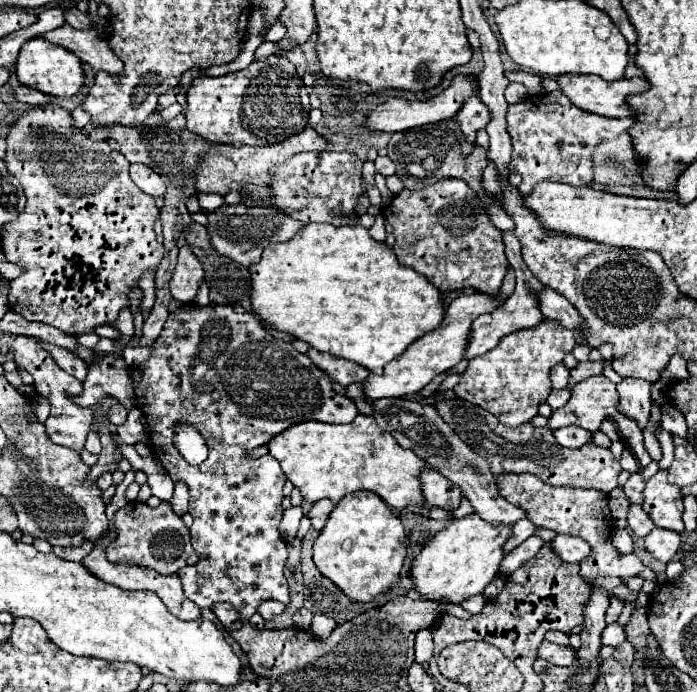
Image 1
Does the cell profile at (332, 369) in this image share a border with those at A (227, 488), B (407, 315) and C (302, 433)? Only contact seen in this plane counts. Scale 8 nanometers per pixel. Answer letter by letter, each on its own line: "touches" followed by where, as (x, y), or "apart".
A: touches (316, 365)
B: touches (341, 357)
C: apart

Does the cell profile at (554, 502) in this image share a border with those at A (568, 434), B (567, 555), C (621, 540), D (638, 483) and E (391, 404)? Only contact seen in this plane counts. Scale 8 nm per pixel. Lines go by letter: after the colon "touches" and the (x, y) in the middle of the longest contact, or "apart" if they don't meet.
A: apart
B: touches (582, 539)
C: touches (615, 547)
D: apart
E: touches (508, 501)

